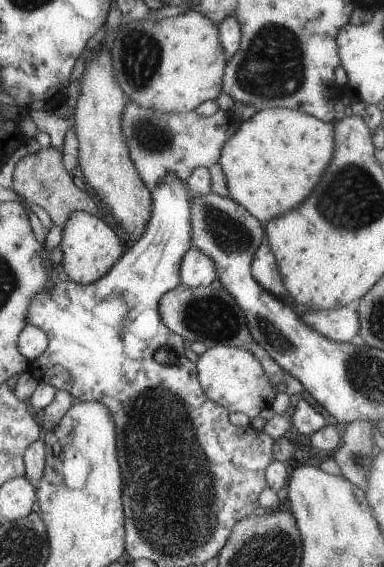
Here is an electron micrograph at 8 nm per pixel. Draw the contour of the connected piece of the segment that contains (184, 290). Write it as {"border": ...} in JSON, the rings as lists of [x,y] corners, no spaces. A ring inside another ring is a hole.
{"border":[[[211,284],[207,287],[189,288],[178,285],[174,289],[163,293],[158,302],[158,314],[163,326],[171,333],[180,336],[186,345],[200,342],[205,347],[211,348],[221,344],[226,347],[237,347],[248,350],[255,360],[258,360],[262,372],[266,374],[270,385],[276,393],[296,395],[300,391],[298,380],[295,380],[286,370],[282,370],[268,354],[250,336],[250,332],[244,323],[243,314],[232,296],[221,288]]]}

